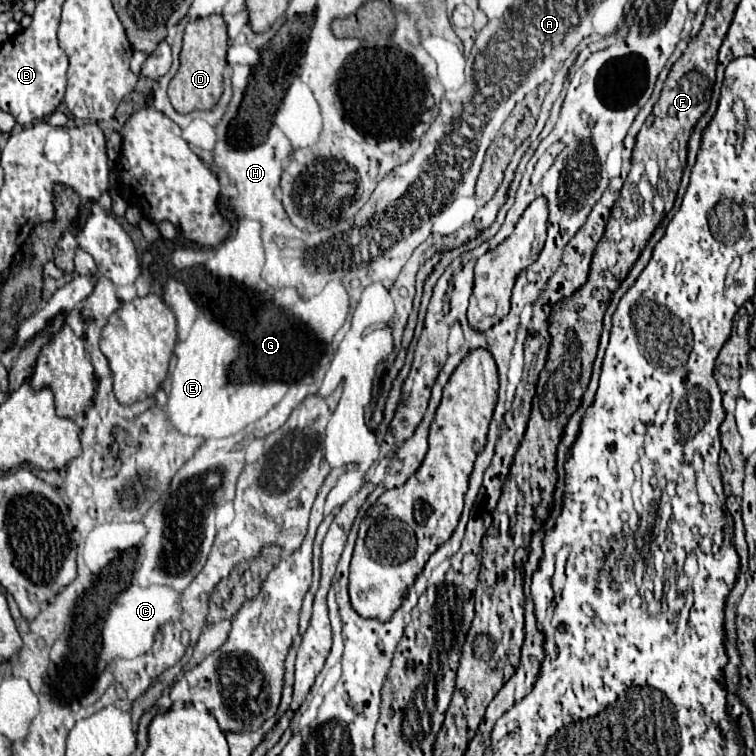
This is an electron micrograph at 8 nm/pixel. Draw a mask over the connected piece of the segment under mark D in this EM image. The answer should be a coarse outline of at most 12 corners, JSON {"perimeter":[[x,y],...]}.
{"perimeter":[[220,15],[186,25],[168,85],[178,113],[222,95],[228,33]]}

